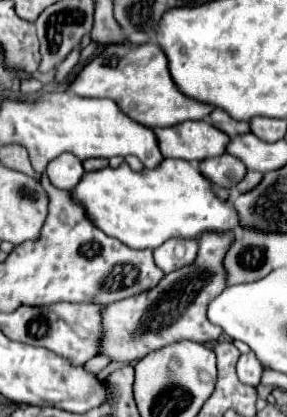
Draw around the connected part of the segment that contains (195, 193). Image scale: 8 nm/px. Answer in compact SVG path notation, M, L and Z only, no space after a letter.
M164 158L156 168L144 168L142 172L134 172L126 162L118 168L102 168L94 172L84 172L80 182L70 190L72 200L82 204L86 218L100 228L104 234L120 240L130 248L158 248L170 238L198 238L200 232L206 230L234 230L238 226L238 216L234 216L234 208L230 202L220 202L214 196L212 184L200 176L196 164L178 158Z

